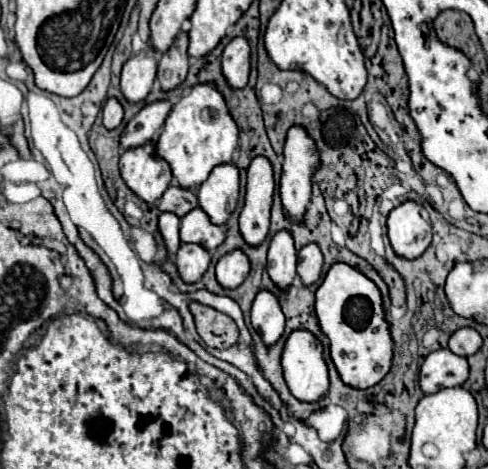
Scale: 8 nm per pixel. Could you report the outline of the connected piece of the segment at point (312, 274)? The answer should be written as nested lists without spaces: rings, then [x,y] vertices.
[[[305,245],[299,253],[297,253],[297,273],[301,277],[301,283],[305,287],[313,285],[315,281],[319,281],[321,277],[321,269],[323,269],[323,255],[321,249],[317,245]]]

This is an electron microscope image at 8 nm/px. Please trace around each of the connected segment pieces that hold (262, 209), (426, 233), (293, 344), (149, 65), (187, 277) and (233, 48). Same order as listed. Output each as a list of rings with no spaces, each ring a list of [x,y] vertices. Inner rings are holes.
[[[255,157],[247,175],[247,195],[239,215],[239,231],[247,245],[259,247],[269,231],[269,211],[275,189],[271,163],[265,157]]]
[[[405,201],[389,213],[387,237],[395,255],[417,259],[431,243],[431,225],[421,217],[415,201]]]
[[[293,331],[283,349],[283,377],[295,399],[315,403],[329,389],[323,347],[309,331]]]
[[[147,47],[145,51],[133,55],[121,71],[121,93],[129,103],[139,103],[145,101],[149,95],[153,81],[155,81],[155,71],[157,71],[157,61],[155,61],[155,51]]]
[[[181,245],[175,255],[175,267],[185,283],[197,283],[211,263],[209,253],[199,245]]]
[[[235,37],[227,43],[221,59],[223,75],[233,89],[243,89],[249,77],[249,43],[243,37]]]

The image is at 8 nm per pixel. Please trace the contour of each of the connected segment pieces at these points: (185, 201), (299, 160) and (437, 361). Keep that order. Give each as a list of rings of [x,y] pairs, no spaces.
[[[177,185],[167,187],[167,191],[163,193],[163,197],[157,201],[157,209],[159,211],[167,211],[167,213],[175,213],[177,217],[187,215],[187,211],[197,207],[197,197],[193,191],[183,191]]]
[[[291,127],[285,141],[285,169],[279,181],[283,213],[301,221],[311,199],[311,177],[319,167],[313,139],[303,127]]]
[[[449,349],[433,351],[425,357],[419,371],[419,387],[427,393],[437,393],[445,387],[463,385],[469,375],[469,363],[465,357],[451,353]]]

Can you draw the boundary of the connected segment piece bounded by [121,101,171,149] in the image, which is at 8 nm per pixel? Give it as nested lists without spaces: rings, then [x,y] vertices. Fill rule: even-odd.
[[[157,101],[151,105],[145,105],[125,127],[121,135],[121,147],[123,149],[135,149],[141,145],[147,145],[155,139],[157,131],[163,127],[167,115],[171,111],[169,101]]]

